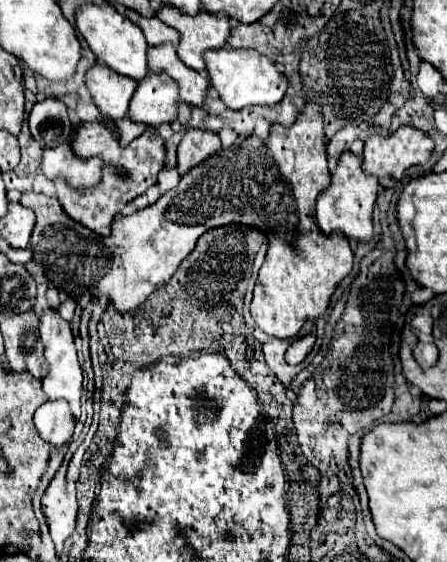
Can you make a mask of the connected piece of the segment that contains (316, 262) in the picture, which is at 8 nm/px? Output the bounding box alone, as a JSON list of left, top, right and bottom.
[19,100,353,338]

